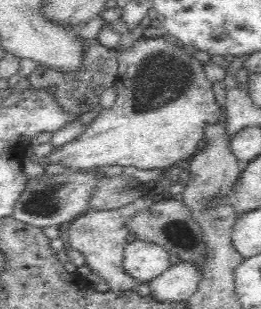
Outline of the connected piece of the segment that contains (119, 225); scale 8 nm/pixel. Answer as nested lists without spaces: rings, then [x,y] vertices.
[[[148,189],[140,198],[133,202],[111,210],[89,210],[87,214],[79,216],[70,222],[69,226],[69,244],[72,250],[77,250],[85,257],[85,264],[91,267],[92,271],[97,272],[103,280],[107,281],[111,291],[128,291],[135,286],[145,286],[149,281],[141,282],[127,273],[123,269],[123,253],[127,247],[127,222],[135,213],[149,208],[155,203],[154,193]]]

